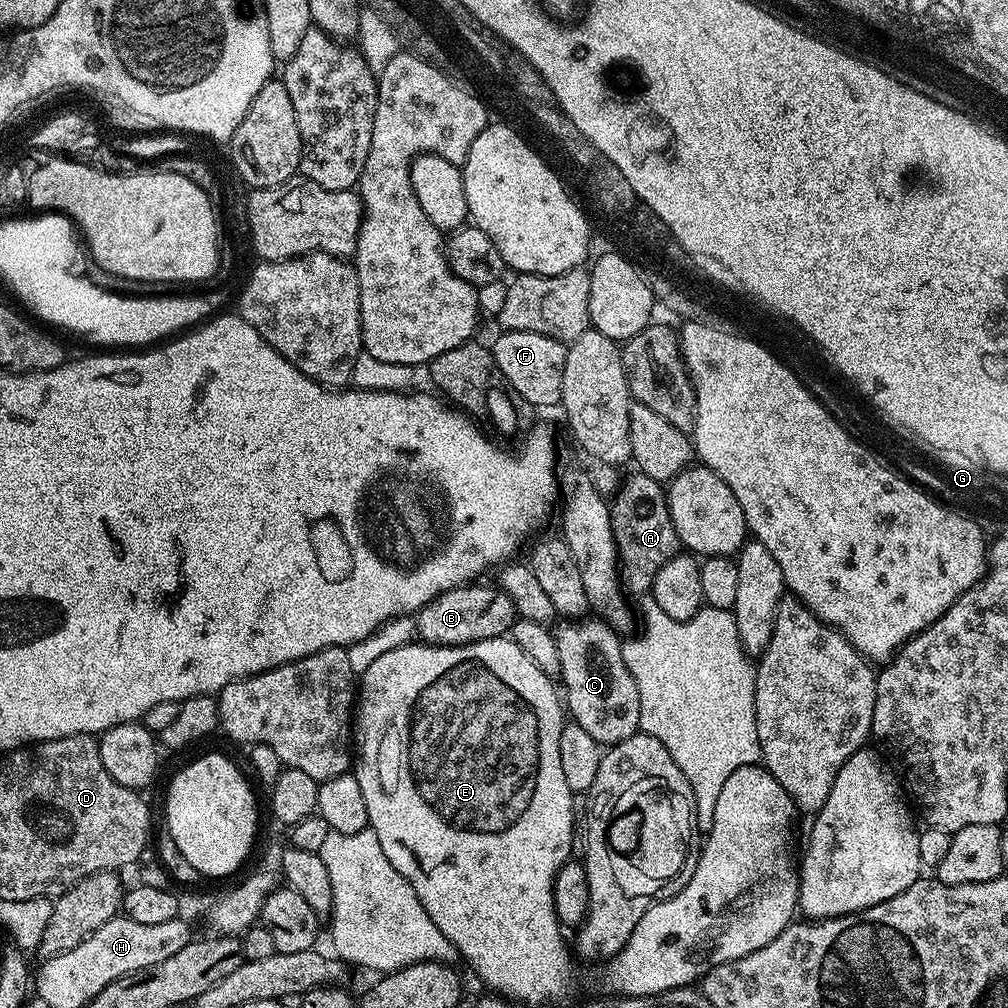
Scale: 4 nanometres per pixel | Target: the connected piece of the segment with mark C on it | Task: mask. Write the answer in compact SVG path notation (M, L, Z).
M576 618L561 624L564 625L557 627L554 635L560 663L559 679L564 680L562 692L571 723L586 730L601 746L630 738L640 727L640 703L634 674L626 670L622 658L621 633L599 618Z

